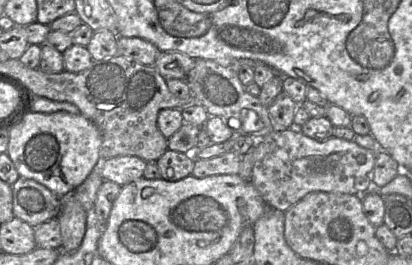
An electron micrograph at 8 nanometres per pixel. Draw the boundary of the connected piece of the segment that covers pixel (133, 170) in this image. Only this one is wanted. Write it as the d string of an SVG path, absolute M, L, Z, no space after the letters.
M117 156L107 160L101 159L101 176L120 186L129 184L143 177L146 161L136 156Z

